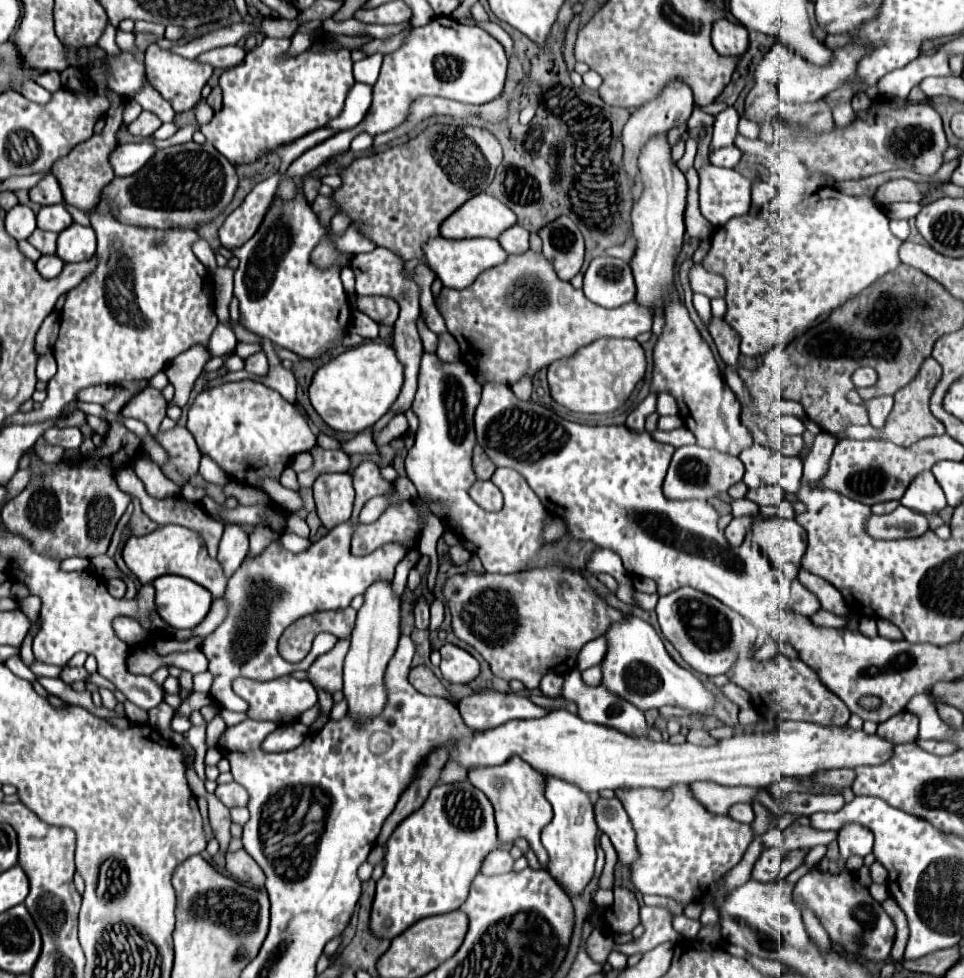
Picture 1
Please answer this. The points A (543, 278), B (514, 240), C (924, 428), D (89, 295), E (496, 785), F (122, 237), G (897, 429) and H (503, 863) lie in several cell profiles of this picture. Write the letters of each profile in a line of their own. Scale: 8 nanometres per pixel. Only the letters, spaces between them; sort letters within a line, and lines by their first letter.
A
B
C G
D F
E
H

